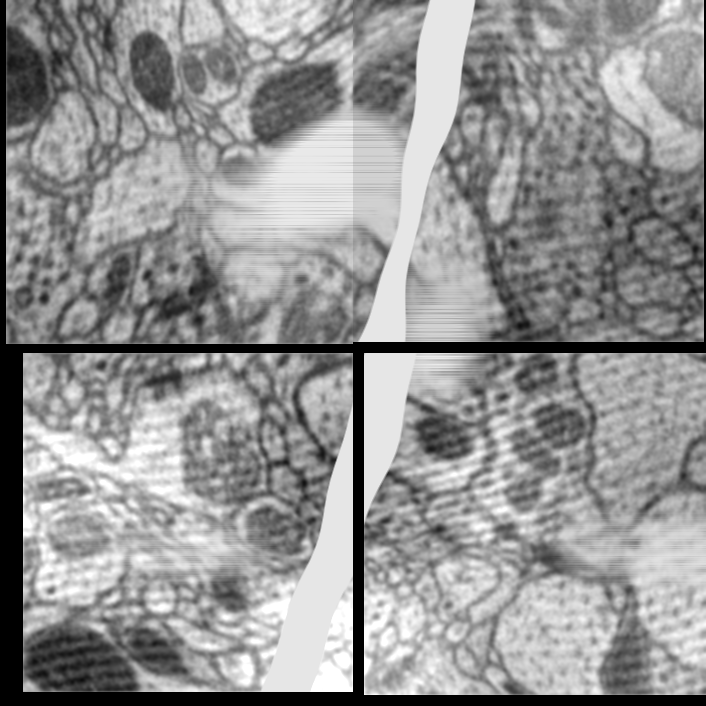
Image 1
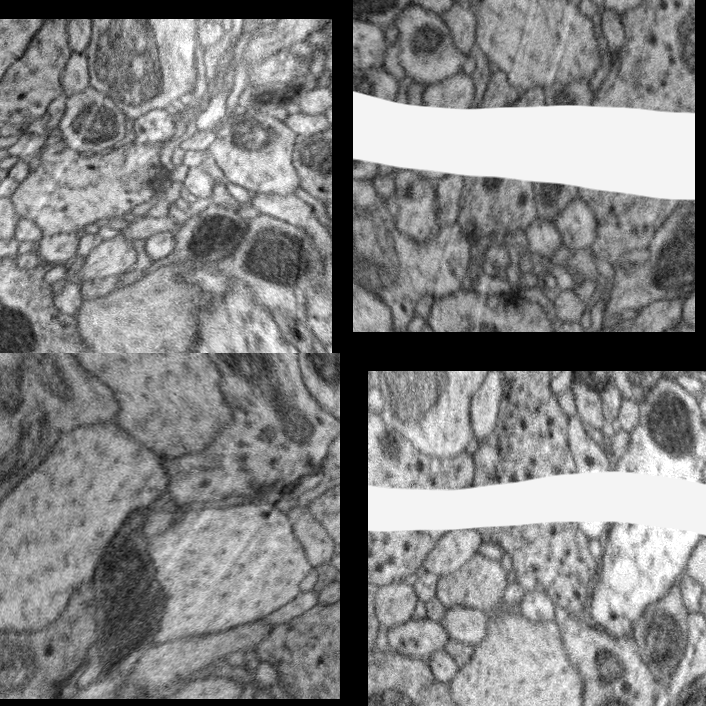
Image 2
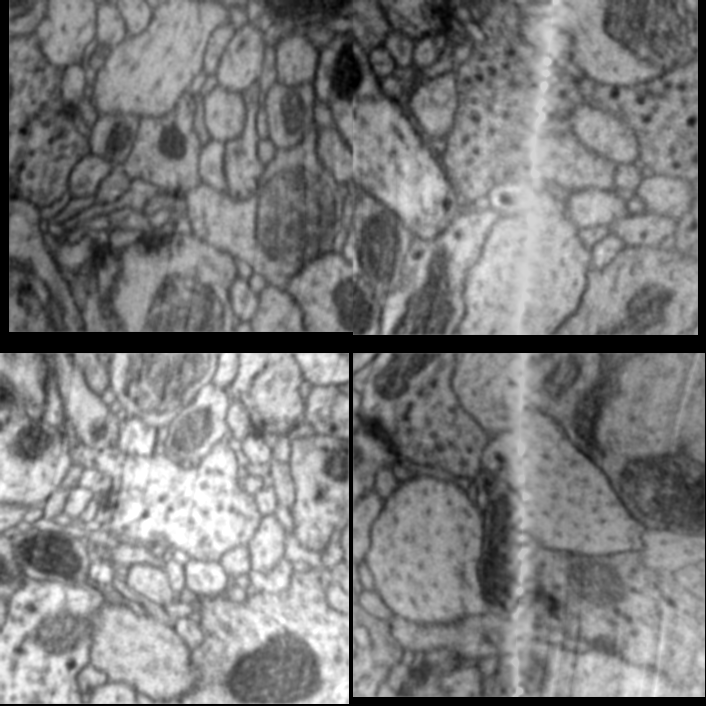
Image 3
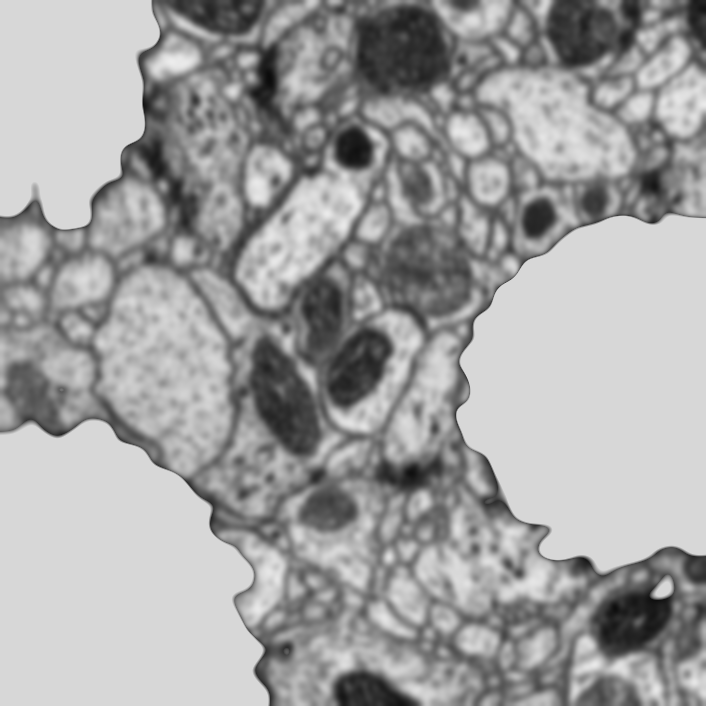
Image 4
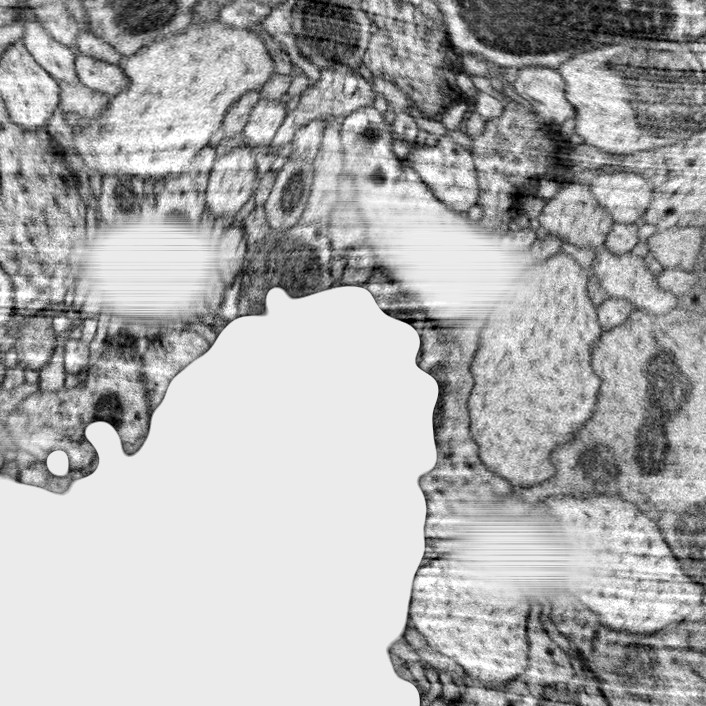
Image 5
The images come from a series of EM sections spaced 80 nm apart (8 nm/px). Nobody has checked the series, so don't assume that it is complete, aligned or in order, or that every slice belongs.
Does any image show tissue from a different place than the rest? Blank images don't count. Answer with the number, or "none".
none

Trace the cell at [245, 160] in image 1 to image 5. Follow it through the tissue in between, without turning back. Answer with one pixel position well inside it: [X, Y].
[265, 120]

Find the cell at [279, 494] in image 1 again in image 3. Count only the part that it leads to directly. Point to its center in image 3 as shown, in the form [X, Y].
[227, 367]

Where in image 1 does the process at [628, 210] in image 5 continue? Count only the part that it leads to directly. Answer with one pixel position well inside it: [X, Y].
[659, 242]

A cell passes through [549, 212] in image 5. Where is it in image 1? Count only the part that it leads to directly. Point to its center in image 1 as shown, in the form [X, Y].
[642, 283]

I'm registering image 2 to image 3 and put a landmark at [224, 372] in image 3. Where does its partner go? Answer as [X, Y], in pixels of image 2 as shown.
[77, 75]

